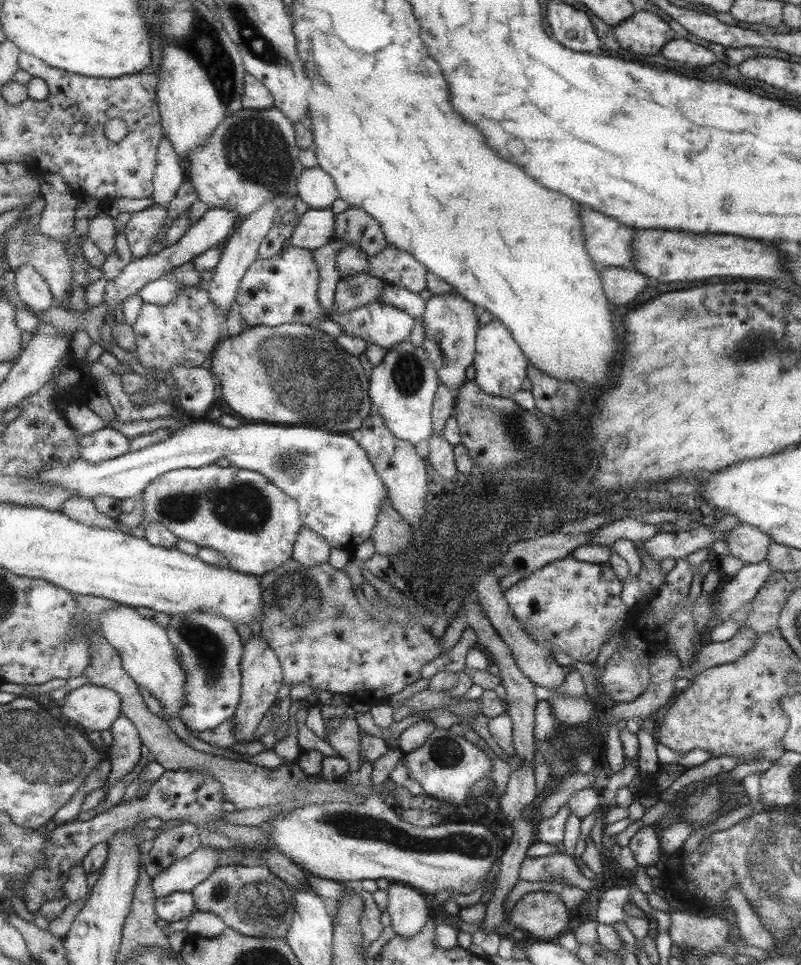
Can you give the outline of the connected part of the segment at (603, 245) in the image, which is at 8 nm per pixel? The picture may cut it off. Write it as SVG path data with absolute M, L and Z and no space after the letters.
M581 205L579 212L586 233L586 249L596 269L629 266L634 259L631 244L634 243L636 229L596 212L588 205Z

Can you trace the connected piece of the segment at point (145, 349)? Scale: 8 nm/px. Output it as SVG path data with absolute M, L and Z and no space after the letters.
M203 284L184 287L171 303L165 305L144 303L133 327L138 360L146 368L161 368L166 373L174 365L205 366L211 352L226 335L226 322L227 314L212 302Z

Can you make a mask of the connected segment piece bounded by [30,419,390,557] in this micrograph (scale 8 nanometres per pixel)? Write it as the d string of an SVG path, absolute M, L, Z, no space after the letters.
M195 419L190 425L185 426L184 428L181 428L180 430L175 430L174 432L171 432L171 436L168 437L168 439L165 439L164 441L154 443L151 446L142 448L137 451L132 451L132 452L128 451L126 454L124 454L124 456L121 456L120 458L113 458L112 460L101 462L100 464L94 464L93 462L90 462L89 460L86 460L86 459L78 459L78 460L75 460L74 462L71 462L70 464L60 463L57 465L48 467L47 469L42 469L38 474L36 474L36 476L30 476L30 477L35 477L37 480L41 480L41 482L43 482L43 484L45 484L46 486L63 486L64 488L67 488L67 490L71 490L73 494L80 494L82 497L86 497L89 499L96 498L96 496L111 496L112 498L118 498L118 500L124 500L124 498L138 498L142 496L143 490L153 480L158 479L159 476L166 475L167 472L175 471L176 469L181 469L181 468L200 468L200 467L211 465L212 463L215 463L219 458L228 458L229 462L232 465L237 466L238 468L243 468L243 469L248 469L251 471L259 472L263 477L266 477L268 480L271 480L276 486L278 486L278 488L280 488L280 490L283 490L286 494L288 494L288 496L291 496L294 500L296 500L296 502L298 502L300 512L302 513L303 528L308 528L308 530L312 530L312 532L316 532L316 534L320 534L320 536L322 536L322 538L324 538L324 540L328 542L328 546L330 546L330 548L344 548L345 550L347 550L347 552L350 553L352 557L354 555L354 548L357 545L364 542L364 540L370 539L371 536L373 535L375 526L376 524L379 523L379 518L380 518L379 512L382 511L383 502L388 501L388 498L390 498L390 495L388 495L388 492L386 489L386 485L383 484L382 477L379 476L379 473L376 471L376 468L371 463L370 456L367 455L366 449L364 449L362 445L356 444L356 440L352 440L352 438L350 438L350 434L344 434L344 433L326 434L326 432L322 432L322 430L314 430L314 428L300 428L300 426L288 426L288 428L284 428L284 426L268 426L268 424L248 424L248 426L242 426L241 424L237 428L230 429L230 428L222 427L222 425L218 424L218 422L211 422L210 420L201 420L201 419Z

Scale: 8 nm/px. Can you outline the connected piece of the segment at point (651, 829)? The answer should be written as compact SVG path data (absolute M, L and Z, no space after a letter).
M648 824L637 832L629 841L634 858L637 864L642 866L657 866L661 851L658 830L655 824Z

